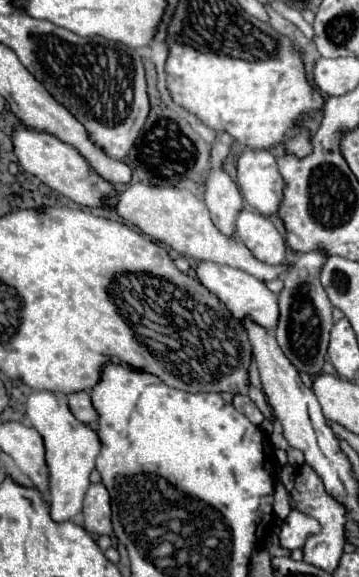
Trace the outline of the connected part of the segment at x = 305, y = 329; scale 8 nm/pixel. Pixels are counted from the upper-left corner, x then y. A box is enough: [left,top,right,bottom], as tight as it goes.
[275,250,333,376]

